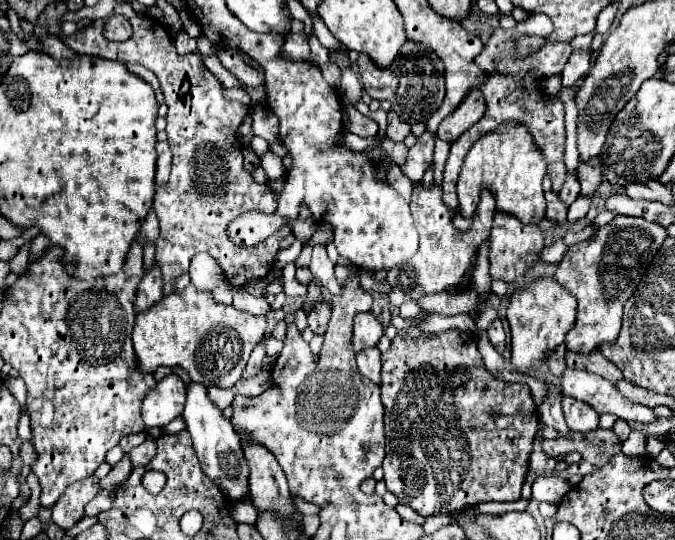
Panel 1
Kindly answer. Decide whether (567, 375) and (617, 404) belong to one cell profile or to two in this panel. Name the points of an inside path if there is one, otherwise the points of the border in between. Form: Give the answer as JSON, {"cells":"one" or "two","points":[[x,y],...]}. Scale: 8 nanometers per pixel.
{"cells":"one","points":[[605,387]]}

